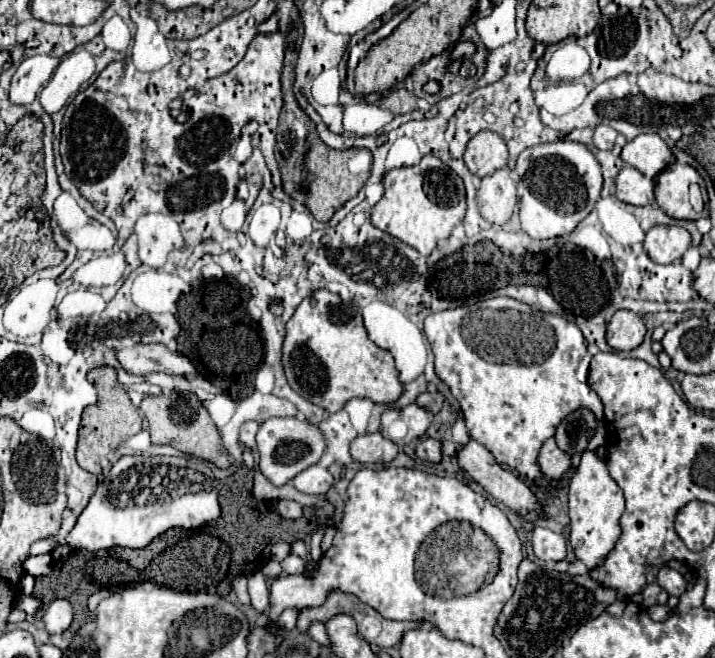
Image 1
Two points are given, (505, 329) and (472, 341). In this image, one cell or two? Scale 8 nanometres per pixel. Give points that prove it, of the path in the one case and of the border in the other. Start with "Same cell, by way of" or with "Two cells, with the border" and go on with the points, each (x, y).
Same cell, by way of (487, 330)

